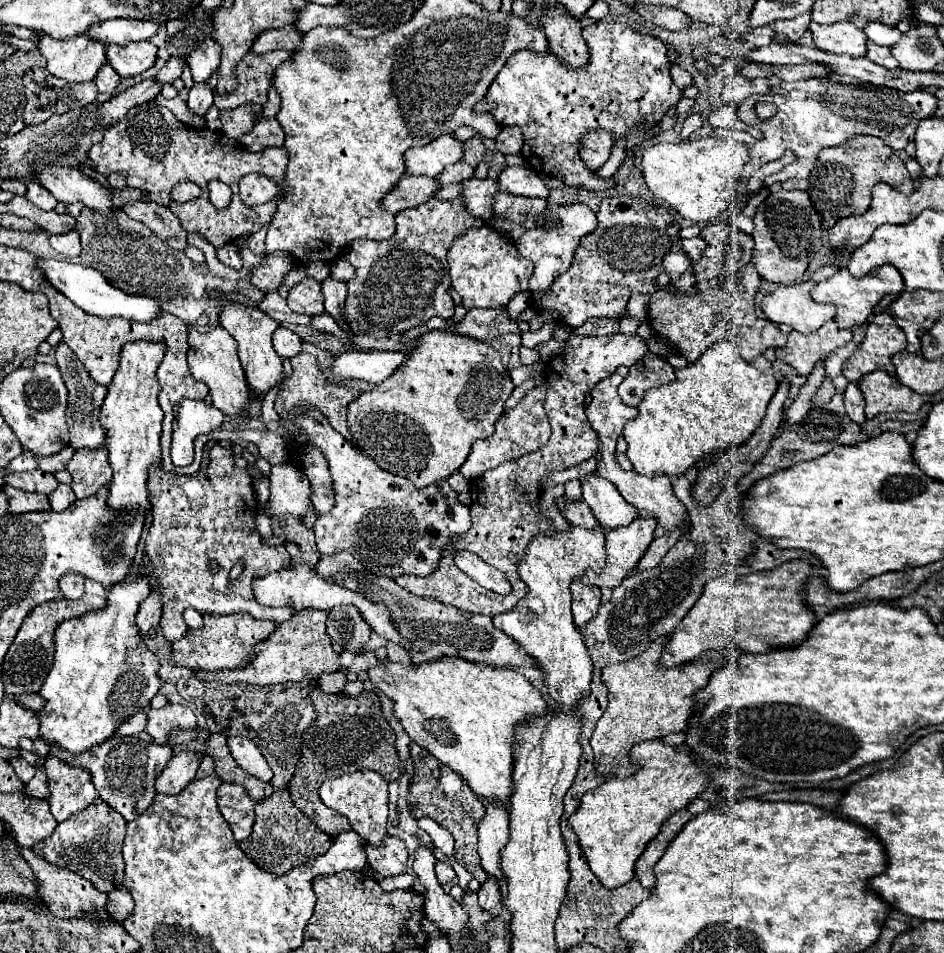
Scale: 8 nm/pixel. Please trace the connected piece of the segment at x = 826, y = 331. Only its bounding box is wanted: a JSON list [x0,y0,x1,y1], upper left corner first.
[776,320,852,376]

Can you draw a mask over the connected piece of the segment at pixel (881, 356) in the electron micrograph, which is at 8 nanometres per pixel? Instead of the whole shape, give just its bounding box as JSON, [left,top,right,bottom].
[842,312,906,382]

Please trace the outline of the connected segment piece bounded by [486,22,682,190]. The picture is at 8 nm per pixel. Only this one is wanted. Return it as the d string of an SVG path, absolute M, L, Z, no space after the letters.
M596 22L584 28L582 35L590 50L590 60L584 68L576 70L564 66L552 52L538 54L532 50L520 50L508 58L502 72L494 78L486 94L486 100L498 104L496 110L492 112L498 126L522 128L524 144L521 153L530 168L546 176L552 174L566 186L586 190L608 190L616 184L616 180L612 176L610 178L596 176L596 172L590 170L578 156L578 148L584 136L592 130L608 130L612 132L614 140L626 140L626 150L634 150L636 146L654 136L654 126L658 126L660 118L670 110L670 106L678 104L678 100L682 98L682 90L670 78L666 46L658 38L636 32L630 26L616 22L610 24Z

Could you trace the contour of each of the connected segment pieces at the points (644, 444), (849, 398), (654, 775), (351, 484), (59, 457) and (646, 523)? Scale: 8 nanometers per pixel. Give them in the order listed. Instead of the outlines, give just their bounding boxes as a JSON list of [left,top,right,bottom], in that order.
[[624,342,778,476],[844,384,866,424],[570,740,710,888],[296,410,470,576],[38,446,74,474],[582,518,656,588]]

